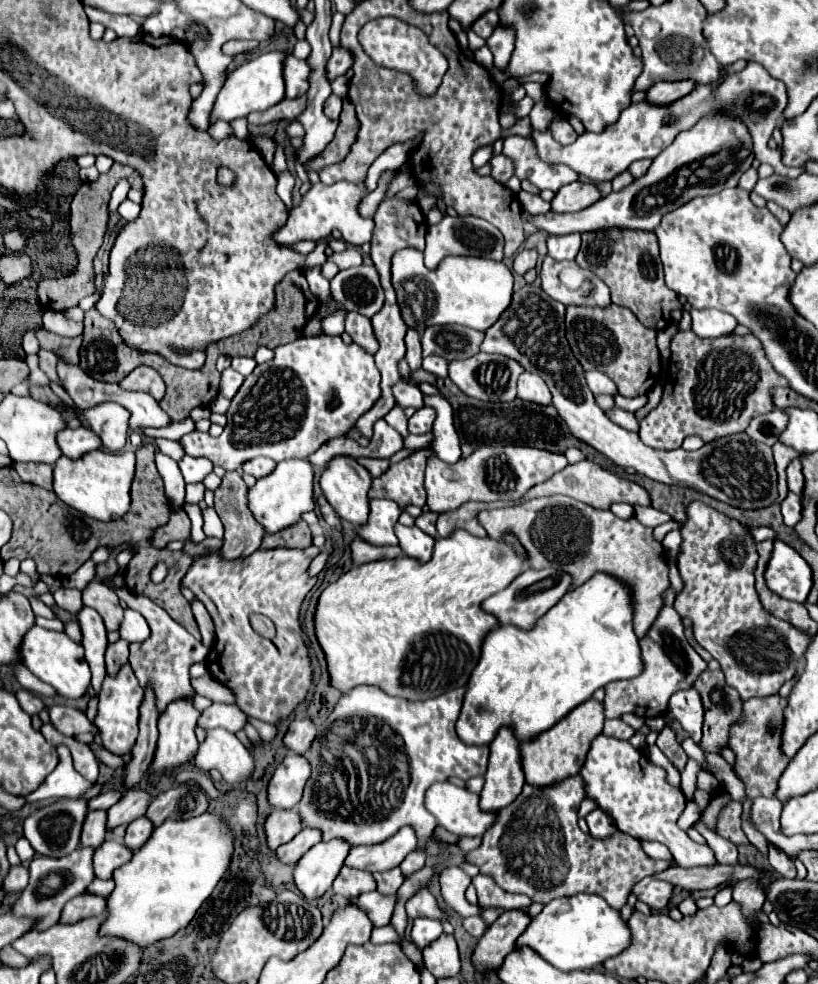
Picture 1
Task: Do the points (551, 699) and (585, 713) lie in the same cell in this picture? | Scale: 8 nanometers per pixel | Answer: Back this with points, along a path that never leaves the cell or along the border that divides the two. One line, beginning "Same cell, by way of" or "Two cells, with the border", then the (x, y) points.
Two cells, with the border (521, 743), (533, 740), (542, 732), (548, 731), (556, 722), (563, 720), (564, 716), (567, 716), (576, 706), (593, 698)

